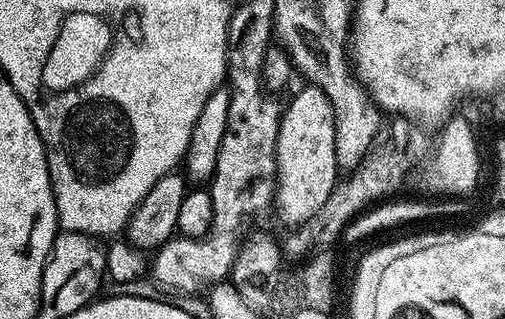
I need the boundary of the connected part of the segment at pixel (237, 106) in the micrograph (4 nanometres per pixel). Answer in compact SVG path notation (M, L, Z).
M230 86L232 99L230 108L226 112L226 132L222 135L222 148L218 148L218 164L216 173L213 174L210 183L210 193L213 204L213 220L211 231L203 240L193 240L188 237L176 236L164 243L155 251L150 262L151 277L161 287L174 286L179 292L192 292L197 288L196 282L208 282L207 284L221 283L227 276L233 273L236 264L236 251L242 242L240 229L244 226L244 217L251 210L260 210L264 205L271 203L276 197L276 158L275 146L280 122L270 122L270 116L266 112L258 112L258 92L252 90L252 94L244 94L240 86Z

